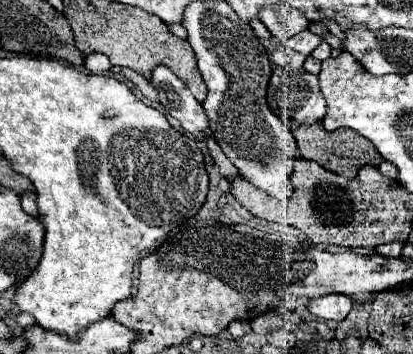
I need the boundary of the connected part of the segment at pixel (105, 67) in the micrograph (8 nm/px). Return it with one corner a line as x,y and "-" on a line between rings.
93,52
93,54
87,54
87,56
85,56
85,64
83,64
83,66
85,66
89,72
93,72
93,74
105,74
105,72
111,70
113,64
109,62
107,56

